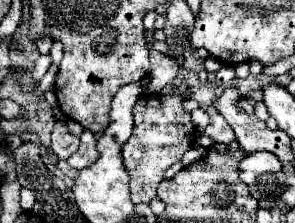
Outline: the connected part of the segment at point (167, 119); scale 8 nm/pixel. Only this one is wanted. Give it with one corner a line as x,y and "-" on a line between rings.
180,83
174,87
173,94
140,95
134,105
134,131
128,143
122,147
124,165
132,179
132,203
150,203
156,197
156,187
164,181
164,173
168,167
178,163
182,155
194,143
194,125
191,114
182,108
182,102
190,98
188,83

